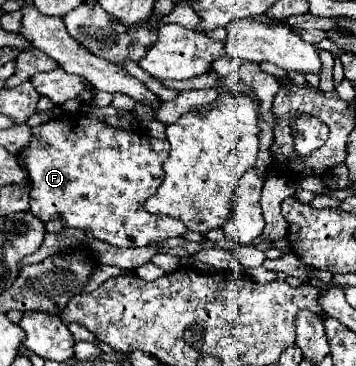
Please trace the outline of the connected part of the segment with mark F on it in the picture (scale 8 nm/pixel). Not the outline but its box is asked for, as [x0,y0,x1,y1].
[20,112,186,248]

